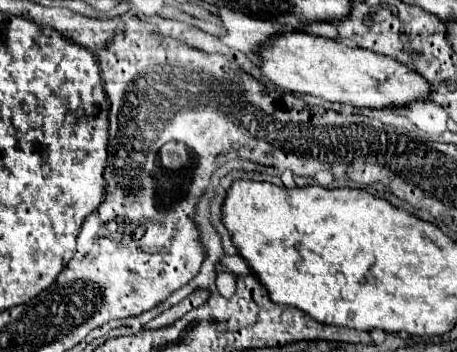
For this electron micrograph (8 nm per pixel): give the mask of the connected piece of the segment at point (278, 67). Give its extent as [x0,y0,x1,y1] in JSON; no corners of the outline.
[260,32,432,108]

